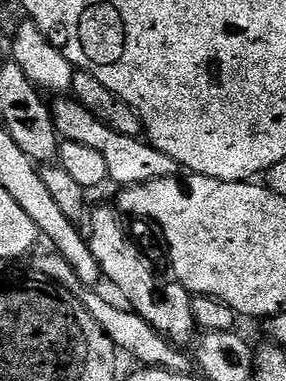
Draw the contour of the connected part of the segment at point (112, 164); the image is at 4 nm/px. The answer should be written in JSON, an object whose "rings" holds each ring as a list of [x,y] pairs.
{"rings":[[[73,97],[55,99],[58,100],[52,103],[52,116],[59,136],[66,143],[88,145],[90,148],[96,149],[96,153],[100,153],[100,157],[104,157],[106,174],[111,184],[119,183],[117,186],[125,189],[148,181],[169,179],[179,174],[178,163],[172,161],[172,157],[168,157],[168,153],[160,153],[160,149],[147,143],[145,138],[124,137],[124,133],[116,133],[112,129],[108,129],[108,125],[104,125],[99,119],[92,117],[92,113],[88,113],[88,109],[84,109],[84,105],[80,105],[78,100]]]}

